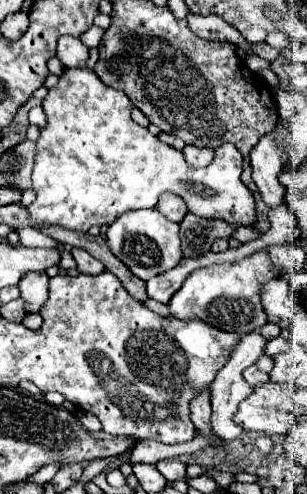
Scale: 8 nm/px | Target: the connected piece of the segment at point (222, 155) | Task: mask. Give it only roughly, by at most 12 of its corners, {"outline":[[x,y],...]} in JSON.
{"outline":[[92,70],[42,102],[32,218],[110,226],[162,192],[254,226],[242,154],[186,166]]}

